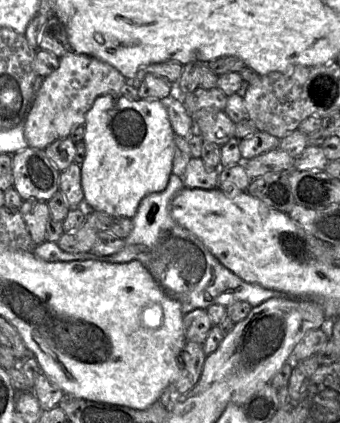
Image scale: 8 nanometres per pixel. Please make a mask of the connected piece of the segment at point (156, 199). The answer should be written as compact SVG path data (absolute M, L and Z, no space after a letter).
M171 174L163 191L146 195L132 218L131 233L124 239L123 248L115 254L97 256L91 252L68 253L61 250L56 242L47 240L36 246L33 253L48 262L62 262L57 261L56 257L67 261L99 260L110 263L138 260L149 271L161 291L181 304L183 315L195 309L206 310L216 304L227 307L236 301L245 301L255 307L271 298L299 300L293 294L269 290L243 281L222 265L193 233L178 225L170 214L170 205L174 196L184 187L181 178Z

